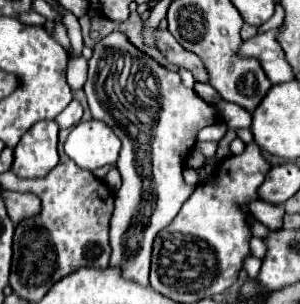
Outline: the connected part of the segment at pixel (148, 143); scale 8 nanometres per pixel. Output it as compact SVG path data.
M119 31L107 35L95 45L93 55L89 59L89 77L83 89L93 119L107 123L123 143L117 161L123 185L117 191L115 211L111 217L111 265L121 267L123 277L133 279L141 285L149 285L149 261L153 239L175 219L181 205L195 189L183 181L183 163L195 145L197 133L207 125L215 125L219 117L215 113L215 107L207 105L207 101L203 101L193 89L187 89L175 71L159 67L155 61L137 51Z

